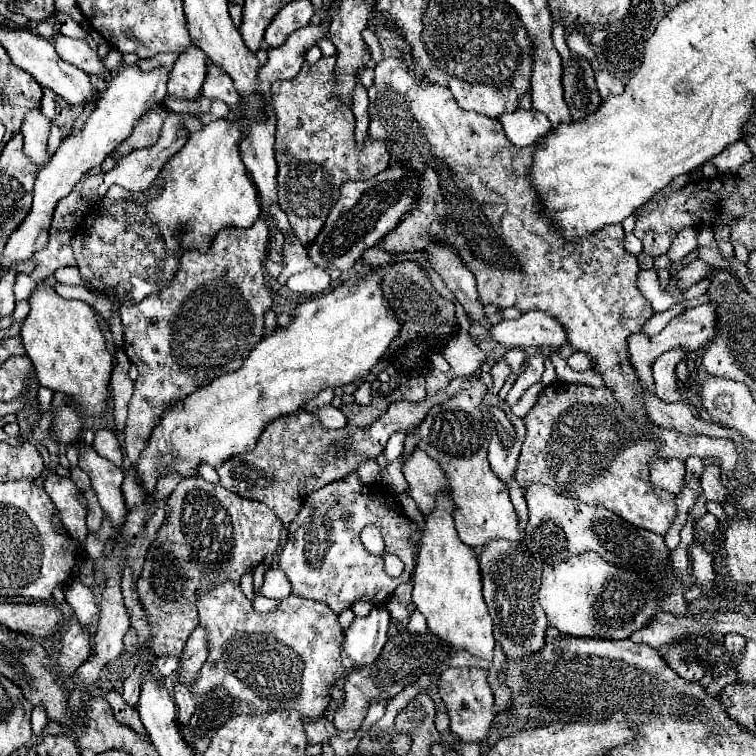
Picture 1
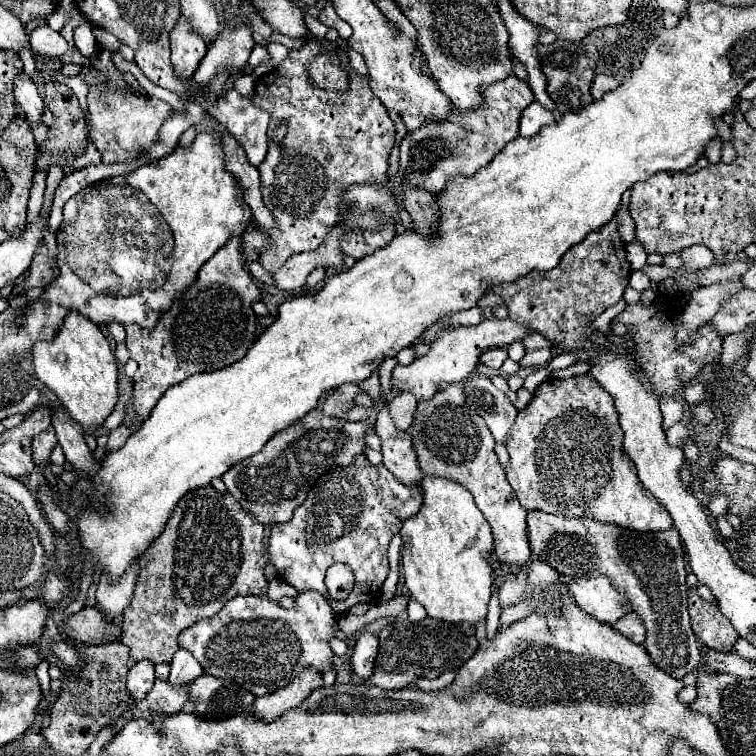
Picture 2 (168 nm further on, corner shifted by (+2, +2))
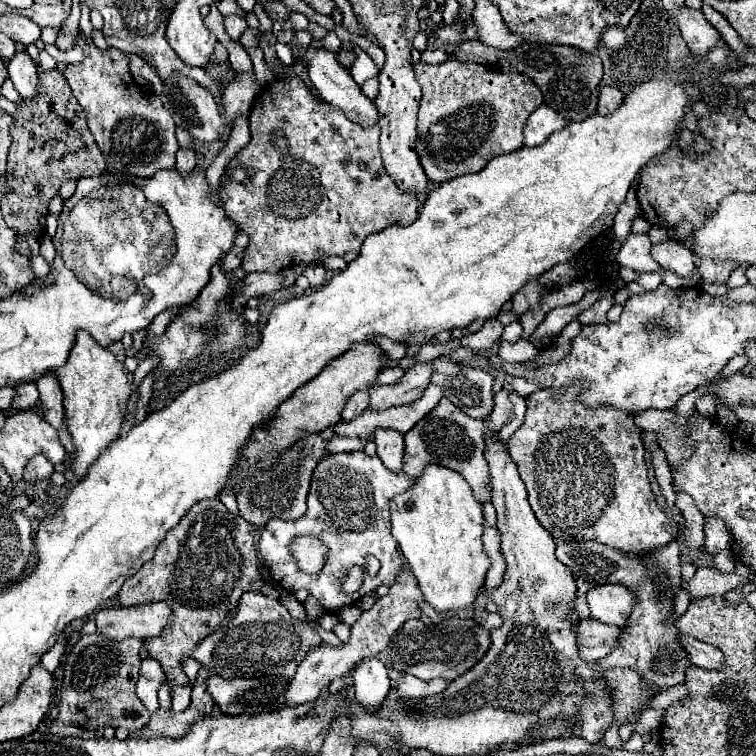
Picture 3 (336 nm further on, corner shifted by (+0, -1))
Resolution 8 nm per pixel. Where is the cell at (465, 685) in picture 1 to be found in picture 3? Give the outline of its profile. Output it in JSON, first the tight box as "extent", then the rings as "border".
{"extent":[394,672,448,698],"border":[[[406,672],[400,674],[394,682],[394,690],[402,698],[426,698],[426,696],[446,690],[446,686],[448,686],[448,682],[442,678],[434,678],[430,682],[424,682],[424,680],[418,680],[416,676],[406,674]]]}

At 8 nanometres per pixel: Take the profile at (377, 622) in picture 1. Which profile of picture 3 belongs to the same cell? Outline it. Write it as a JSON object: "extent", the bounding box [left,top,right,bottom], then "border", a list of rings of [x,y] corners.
{"extent":[354,658,390,712],"border":[[[366,658],[354,670],[354,698],[368,712],[378,712],[390,692],[388,670],[378,658]]]}

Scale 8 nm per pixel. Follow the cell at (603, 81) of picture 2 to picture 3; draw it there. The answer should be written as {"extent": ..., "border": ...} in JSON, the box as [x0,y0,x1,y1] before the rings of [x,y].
{"extent":[598,88,624,116],"border":[[[602,88],[600,90],[600,100],[598,100],[598,114],[606,116],[606,114],[612,114],[624,100],[624,94],[618,90],[618,88]]]}

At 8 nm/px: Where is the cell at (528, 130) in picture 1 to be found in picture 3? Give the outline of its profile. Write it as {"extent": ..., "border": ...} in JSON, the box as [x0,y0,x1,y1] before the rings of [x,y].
{"extent":[524,104,568,148],"border":[[[542,104],[526,120],[526,126],[524,126],[524,144],[530,146],[530,148],[532,146],[540,146],[540,144],[544,144],[548,140],[548,136],[552,132],[562,130],[566,124],[568,122],[564,120],[564,116],[560,116],[558,112],[554,112],[546,104]]]}

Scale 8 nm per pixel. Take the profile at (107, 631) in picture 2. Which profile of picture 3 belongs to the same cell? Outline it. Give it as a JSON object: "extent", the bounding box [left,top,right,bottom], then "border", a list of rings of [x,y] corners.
{"extent":[96,602,172,640],"border":[[[150,602],[130,608],[108,608],[96,614],[98,632],[112,640],[124,640],[128,636],[152,638],[172,624],[172,608],[166,602]]]}

